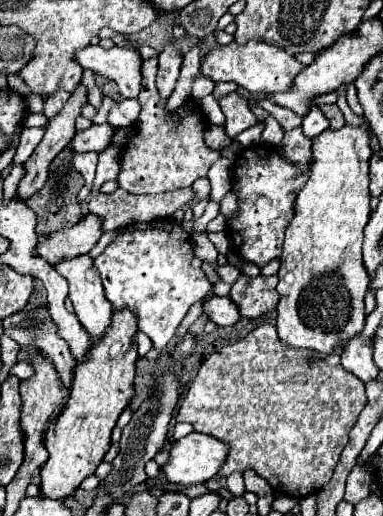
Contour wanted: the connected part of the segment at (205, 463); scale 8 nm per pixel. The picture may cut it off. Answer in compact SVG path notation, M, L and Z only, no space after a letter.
M189 433L187 437L175 441L175 445L171 447L171 459L163 467L163 471L171 483L197 485L197 483L205 483L211 477L215 477L219 473L221 465L225 463L227 455L229 455L229 445L225 441L205 435L205 433Z

